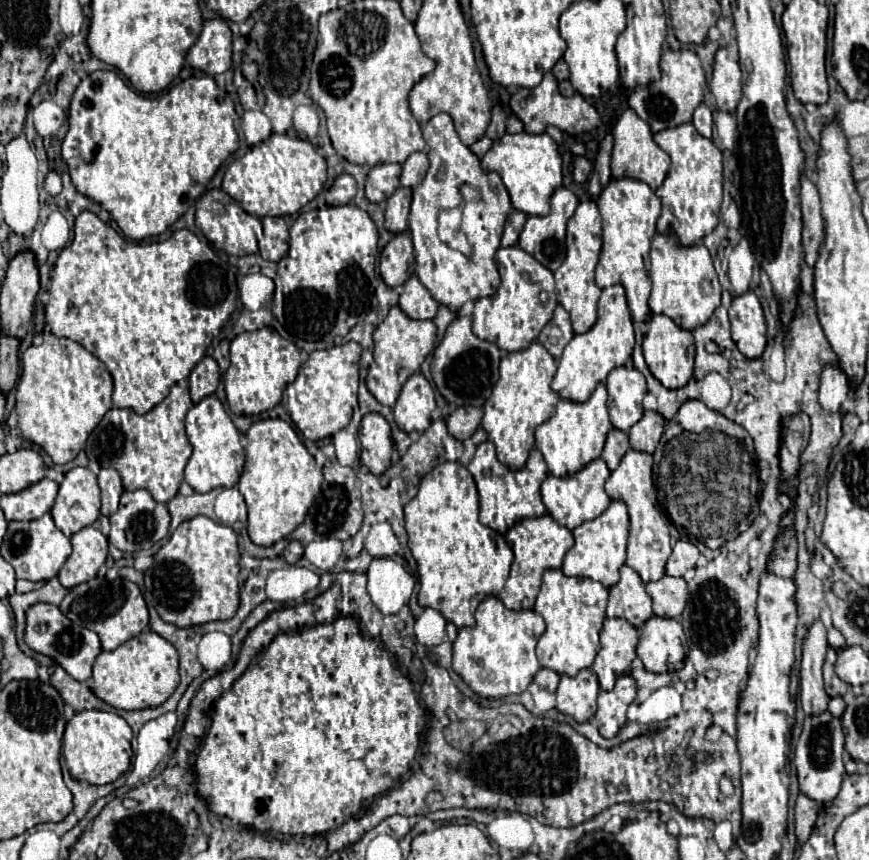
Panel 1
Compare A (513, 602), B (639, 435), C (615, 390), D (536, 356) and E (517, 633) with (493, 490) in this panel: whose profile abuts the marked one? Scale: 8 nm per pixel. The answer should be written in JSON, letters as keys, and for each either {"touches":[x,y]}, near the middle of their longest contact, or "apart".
{"A":{"touches":[523,519]},"B":"apart","C":"apart","D":{"touches":[505,463]},"E":"apart"}

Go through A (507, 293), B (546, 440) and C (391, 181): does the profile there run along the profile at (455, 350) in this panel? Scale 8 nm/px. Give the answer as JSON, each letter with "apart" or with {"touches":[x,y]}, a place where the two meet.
{"A":{"touches":[480,337]},"B":"apart","C":"apart"}

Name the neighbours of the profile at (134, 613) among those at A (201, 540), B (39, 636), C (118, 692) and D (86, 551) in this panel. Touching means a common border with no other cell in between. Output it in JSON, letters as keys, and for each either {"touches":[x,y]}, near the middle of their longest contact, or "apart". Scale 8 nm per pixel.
{"A":{"touches":[144,599]},"B":{"touches":[81,625]},"C":{"touches":[125,641]},"D":{"touches":[83,583]}}

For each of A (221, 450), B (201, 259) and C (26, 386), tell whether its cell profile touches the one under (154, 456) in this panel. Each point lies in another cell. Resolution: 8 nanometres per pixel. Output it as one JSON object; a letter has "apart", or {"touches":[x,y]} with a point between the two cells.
{"A":{"touches":[188,441]},"B":{"touches":[149,409]},"C":{"touches":[94,427]}}

